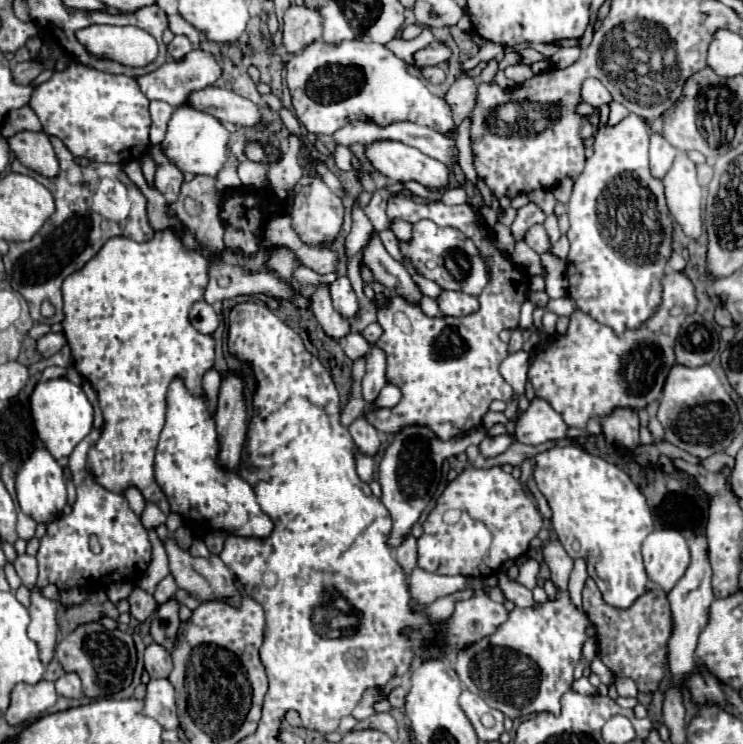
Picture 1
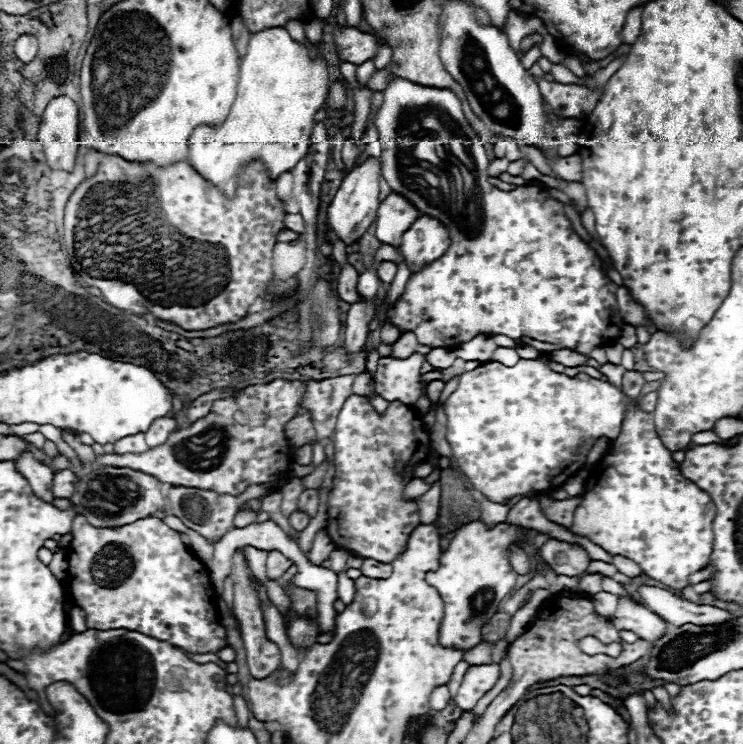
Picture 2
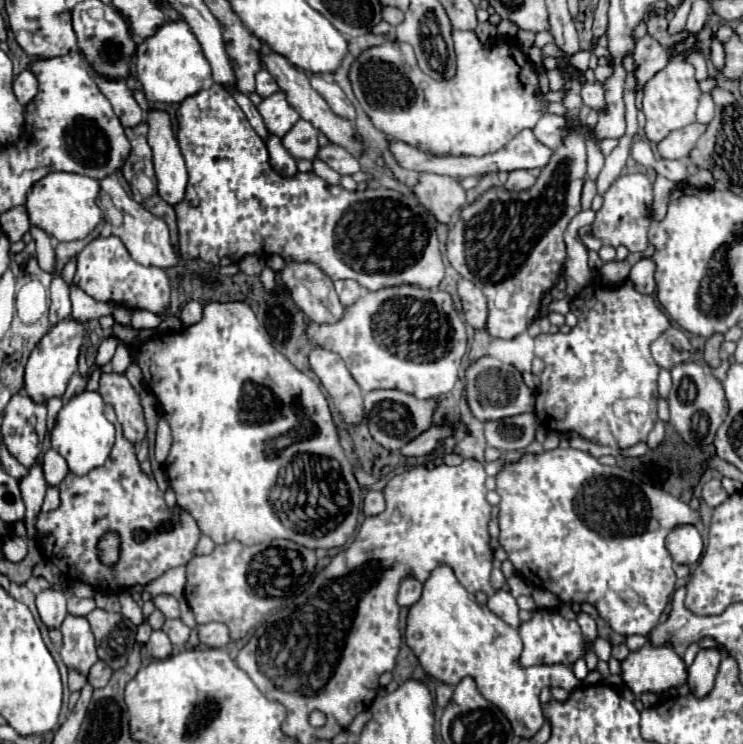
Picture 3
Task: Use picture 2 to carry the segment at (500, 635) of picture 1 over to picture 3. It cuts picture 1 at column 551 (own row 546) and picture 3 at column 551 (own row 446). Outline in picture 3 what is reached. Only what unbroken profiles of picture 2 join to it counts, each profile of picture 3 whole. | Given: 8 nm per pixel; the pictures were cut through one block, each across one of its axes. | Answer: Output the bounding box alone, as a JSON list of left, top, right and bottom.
[518,608,590,668]

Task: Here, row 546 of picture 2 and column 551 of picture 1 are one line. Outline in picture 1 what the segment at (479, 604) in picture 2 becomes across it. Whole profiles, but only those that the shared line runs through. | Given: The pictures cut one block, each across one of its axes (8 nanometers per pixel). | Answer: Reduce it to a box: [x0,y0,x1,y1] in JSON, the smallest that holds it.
[534,446,654,608]

